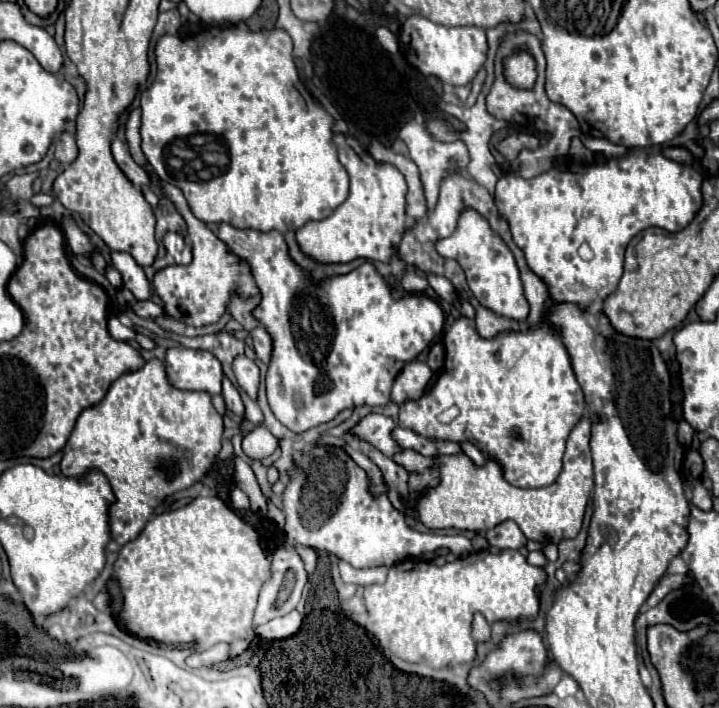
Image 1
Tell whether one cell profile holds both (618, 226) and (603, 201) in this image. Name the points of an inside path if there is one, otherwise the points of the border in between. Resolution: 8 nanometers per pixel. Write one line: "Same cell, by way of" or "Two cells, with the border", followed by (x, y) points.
Same cell, by way of (617, 226)

